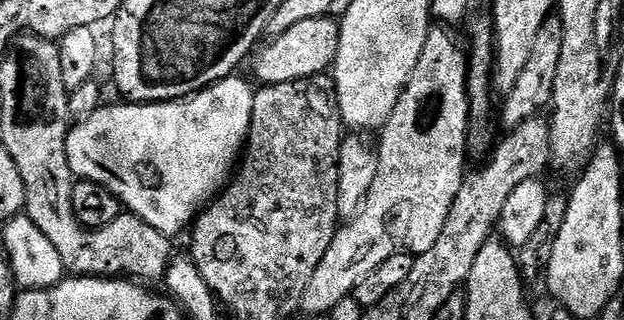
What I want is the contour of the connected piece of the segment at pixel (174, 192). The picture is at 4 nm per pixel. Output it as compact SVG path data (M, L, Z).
M231 76L217 82L215 86L209 86L198 94L190 94L187 98L177 98L174 102L147 102L145 104L122 104L126 106L108 106L102 104L98 110L92 112L87 119L75 121L70 127L70 135L66 137L66 151L68 152L68 164L72 168L75 179L95 182L104 188L108 188L118 197L123 207L129 213L135 214L140 220L152 224L160 233L167 236L175 236L182 229L189 227L197 219L198 215L210 205L211 201L222 193L229 183L240 159L244 153L246 138L250 135L252 124L252 104L254 103L255 87L250 87L239 76Z

